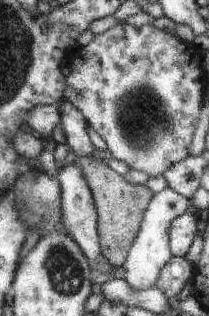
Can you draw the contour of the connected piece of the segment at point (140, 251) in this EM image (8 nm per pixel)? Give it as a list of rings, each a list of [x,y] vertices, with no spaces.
[[[166,187],[161,192],[153,194],[144,214],[144,220],[141,222],[140,232],[137,234],[123,265],[125,270],[123,278],[133,289],[150,289],[156,286],[160,271],[173,257],[172,248],[169,246],[170,225],[186,211],[191,211],[188,198],[172,187]]]

